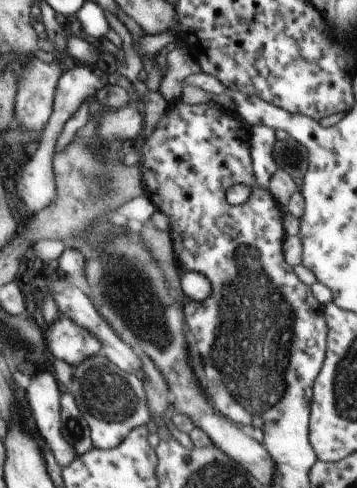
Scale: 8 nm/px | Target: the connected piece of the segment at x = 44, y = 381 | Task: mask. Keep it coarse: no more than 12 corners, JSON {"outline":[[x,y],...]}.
{"outline":[[52,369],[31,377],[27,399],[60,466],[76,460],[61,431],[62,385]]}

